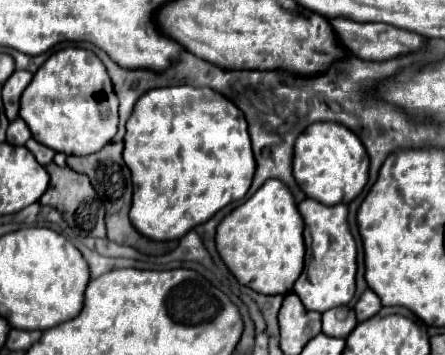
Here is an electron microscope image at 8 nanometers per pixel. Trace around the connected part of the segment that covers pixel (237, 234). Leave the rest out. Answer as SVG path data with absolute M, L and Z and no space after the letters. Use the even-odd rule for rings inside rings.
M267 180L247 202L217 226L217 252L235 278L261 294L287 294L303 270L303 218L291 190L281 180Z

